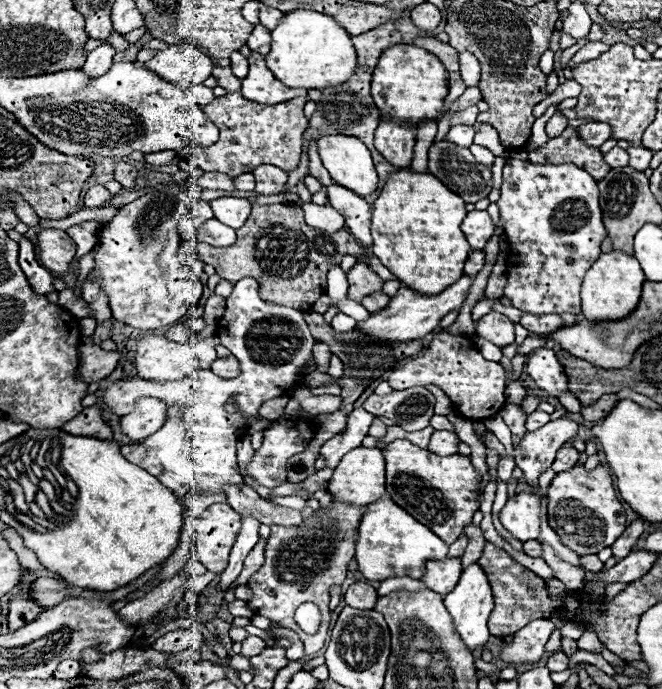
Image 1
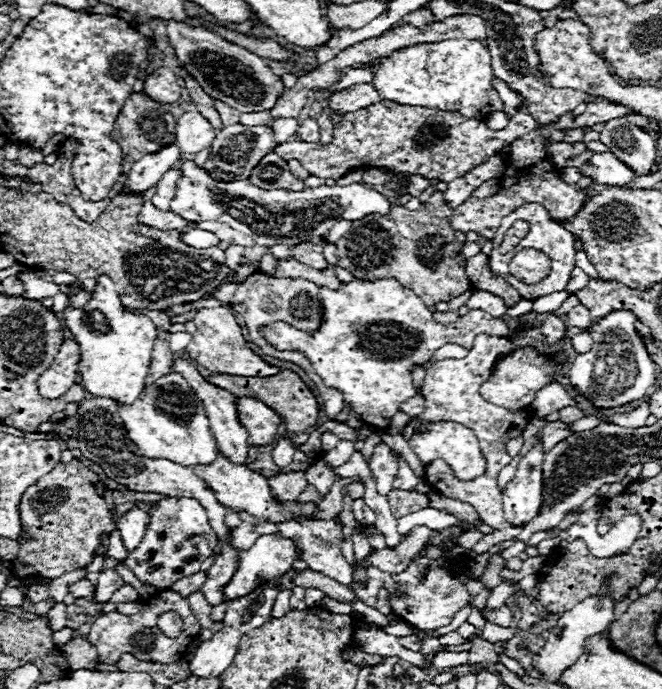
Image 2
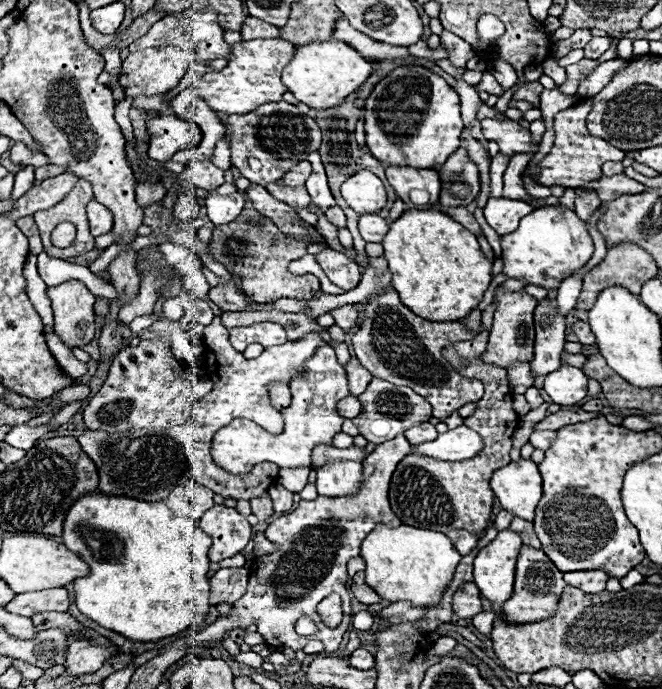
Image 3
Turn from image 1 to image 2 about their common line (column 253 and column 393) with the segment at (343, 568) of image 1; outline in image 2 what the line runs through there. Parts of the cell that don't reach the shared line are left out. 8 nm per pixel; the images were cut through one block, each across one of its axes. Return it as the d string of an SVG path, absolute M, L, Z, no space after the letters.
M420 558L416 562L410 562L408 568L400 574L388 574L388 572L382 572L378 568L368 568L368 586L358 586L358 584L350 584L350 588L356 592L356 596L368 604L368 606L374 606L376 604L376 594L380 588L390 588L394 592L394 598L392 598L392 610L410 626L418 628L418 630L438 630L442 626L448 626L454 618L454 614L464 606L464 604L470 604L470 606L476 606L476 608L484 608L486 604L486 598L488 598L488 590L482 590L478 596L470 596L468 590L466 590L466 584L462 584L458 580L458 572L456 572L456 566L464 566L468 564L468 558L460 558L460 560L450 560L444 568L438 568L438 566L430 566L430 572L426 576L424 582L420 582L420 570L424 566L428 566L430 560L426 558Z

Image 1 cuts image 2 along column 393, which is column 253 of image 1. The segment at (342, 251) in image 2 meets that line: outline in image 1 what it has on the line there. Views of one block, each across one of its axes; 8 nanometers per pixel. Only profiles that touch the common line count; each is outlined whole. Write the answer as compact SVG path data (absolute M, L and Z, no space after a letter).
M254 204L250 218L246 220L244 228L236 230L236 234L238 240L228 248L214 248L206 242L198 242L196 252L200 254L202 262L214 266L218 276L230 282L252 276L258 280L268 302L288 304L302 310L310 310L312 304L326 294L326 274L332 266L340 264L346 254L354 256L358 262L368 260L364 248L346 228L332 234L310 228L304 222L302 208L298 214L298 206L290 204Z

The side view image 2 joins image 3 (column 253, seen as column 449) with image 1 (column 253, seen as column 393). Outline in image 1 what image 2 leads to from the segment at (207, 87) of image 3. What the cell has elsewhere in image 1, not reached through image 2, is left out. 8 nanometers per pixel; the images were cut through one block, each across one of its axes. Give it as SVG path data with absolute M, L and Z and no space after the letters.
M252 54L248 62L250 62L250 72L242 80L244 98L272 106L272 104L288 102L296 96L306 96L304 88L286 88L284 84L280 84L266 68L266 60L262 54Z

